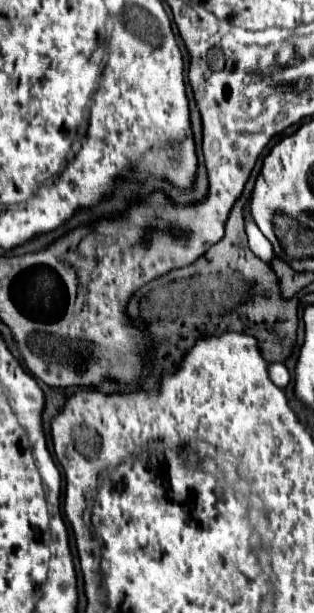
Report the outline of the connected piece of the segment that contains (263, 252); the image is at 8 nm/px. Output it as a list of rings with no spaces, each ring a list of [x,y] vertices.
[[[247,221],[247,223],[245,223],[245,233],[247,233],[247,239],[249,239],[251,251],[253,251],[259,259],[263,259],[263,261],[267,263],[269,259],[275,257],[273,251],[271,251],[271,243],[265,239],[265,235],[261,235],[261,231],[255,227],[253,221]]]

